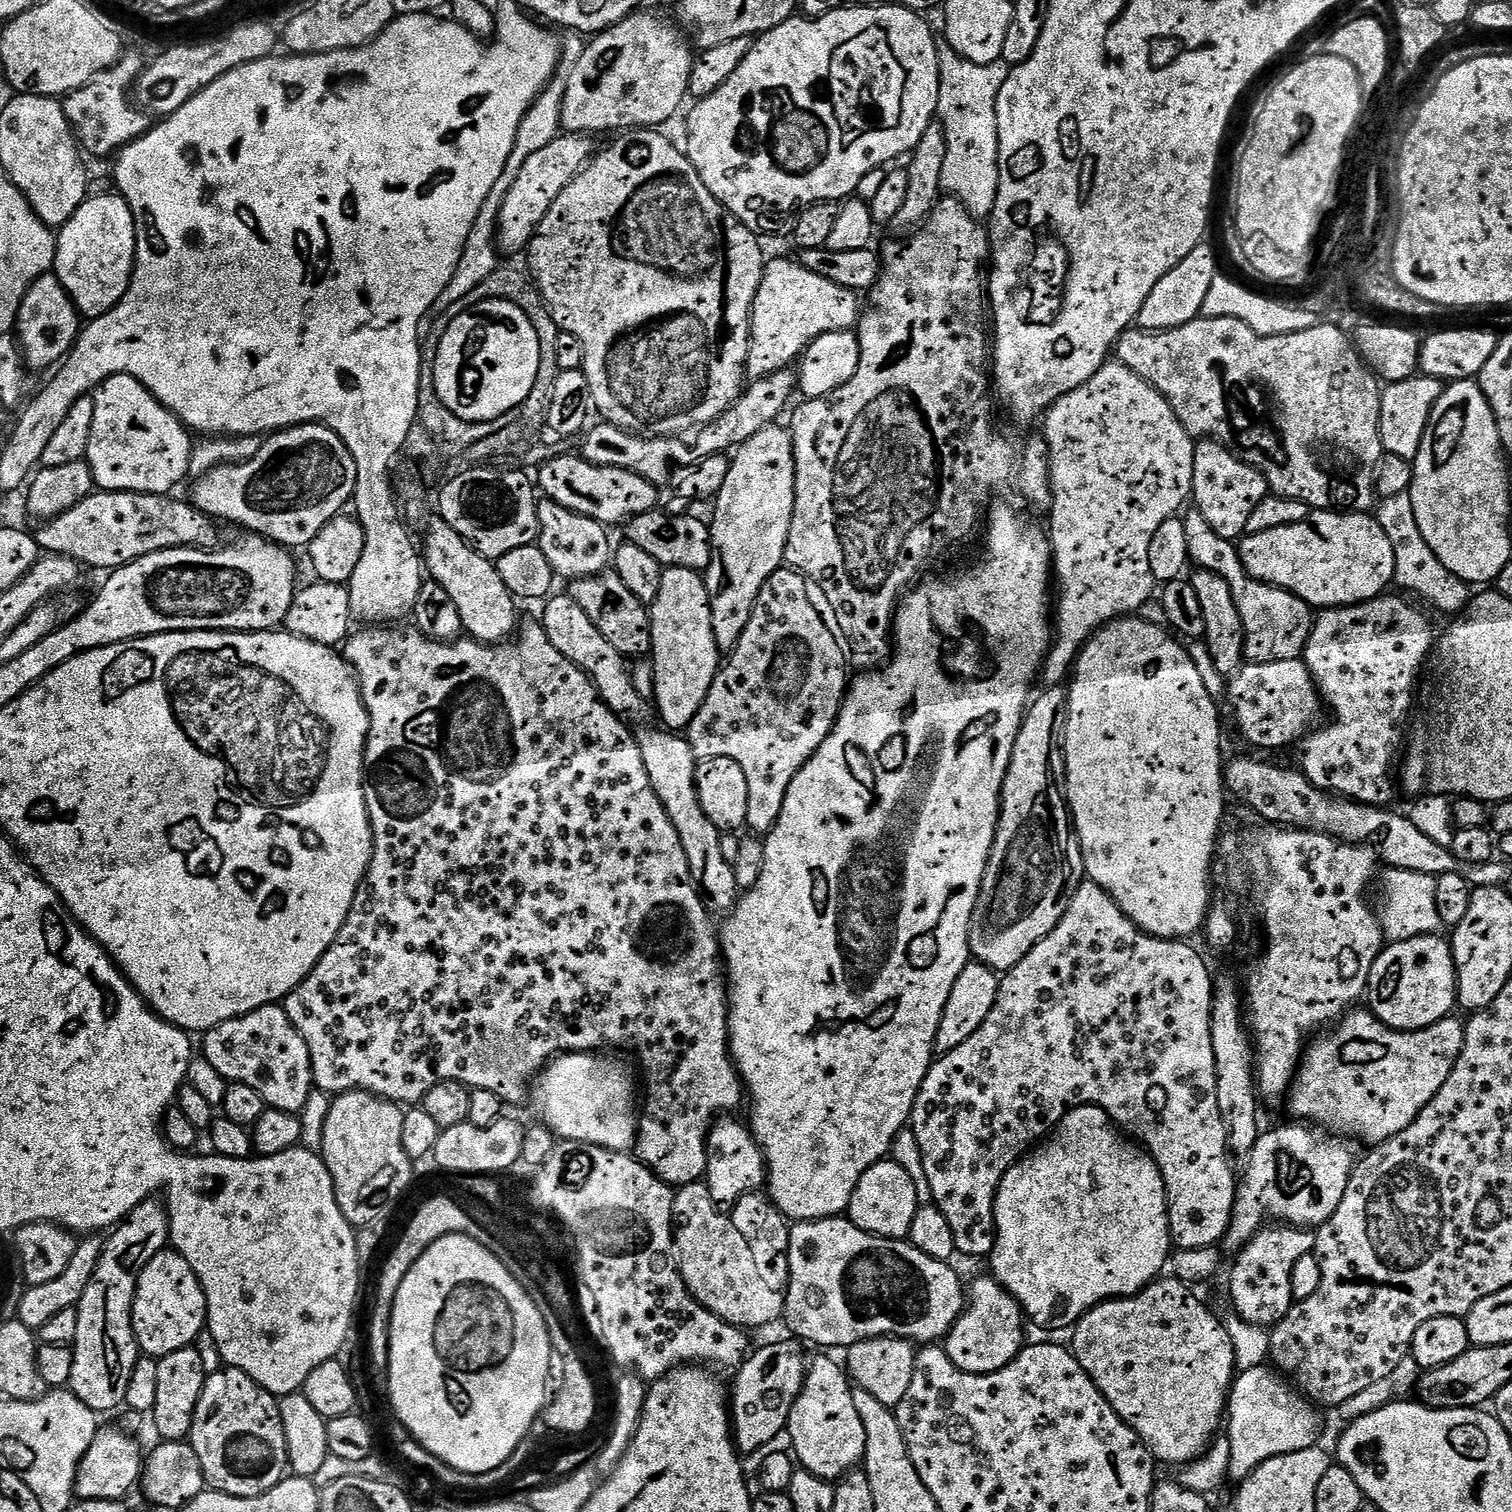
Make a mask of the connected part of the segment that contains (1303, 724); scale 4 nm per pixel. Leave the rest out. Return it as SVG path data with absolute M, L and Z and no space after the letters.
M1300 658L1241 664L1227 681L1226 704L1232 707L1232 716L1236 719L1236 728L1241 738L1256 748L1295 745L1317 723L1315 720L1319 718L1322 709L1316 681Z

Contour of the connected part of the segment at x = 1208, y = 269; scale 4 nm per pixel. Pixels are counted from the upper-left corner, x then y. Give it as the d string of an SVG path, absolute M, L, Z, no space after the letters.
M1202 242L1154 290L1150 290L1150 298L1142 302L1142 310L1136 316L1136 324L1145 332L1166 332L1174 330L1178 326L1186 326L1186 322L1197 319L1203 313L1204 303L1206 302L1206 293L1210 290L1210 285L1214 283L1214 278L1218 274L1216 268L1216 252L1208 245L1208 242Z

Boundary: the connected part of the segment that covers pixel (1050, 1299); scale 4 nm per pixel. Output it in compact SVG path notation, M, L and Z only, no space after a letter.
M1083 1104L1070 1109L1043 1143L1033 1147L1012 1165L1011 1170L1002 1178L1000 1189L996 1191L996 1245L992 1248L990 1257L992 1263L990 1272L994 1279L1019 1302L1025 1317L1031 1323L1033 1320L1040 1328L1071 1329L1077 1320L1081 1320L1090 1309L1104 1303L1105 1300L1118 1300L1122 1296L1138 1294L1163 1273L1160 1271L1169 1263L1172 1247L1172 1234L1168 1230L1168 1195L1158 1166L1143 1147L1137 1146L1131 1139L1121 1135L1113 1127L1109 1116L1093 1104Z

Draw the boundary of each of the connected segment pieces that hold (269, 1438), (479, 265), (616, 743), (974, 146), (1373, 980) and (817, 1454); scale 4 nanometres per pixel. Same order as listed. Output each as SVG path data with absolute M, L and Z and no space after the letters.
M225 1367L205 1379L190 1443L202 1462L205 1485L235 1498L258 1498L278 1486L289 1471L286 1430L277 1397L237 1368Z
M557 74L551 77L540 97L532 101L532 105L525 111L522 122L517 124L514 150L510 150L506 170L500 172L498 182L494 182L490 194L485 196L482 202L482 210L477 212L474 226L469 231L468 241L462 245L458 266L452 269L450 282L445 284L443 290L438 294L438 304L441 309L443 307L448 308L451 304L458 303L459 300L461 302L467 301L471 292L478 290L478 286L482 286L482 282L486 282L486 278L490 278L490 274L494 274L494 270L501 267L502 253L498 243L498 229L502 204L506 194L510 194L510 186L514 186L514 180L518 178L518 170L522 170L522 165L537 150L550 146L550 142L554 142L554 138L561 135L562 102L567 85L568 81L563 75Z
M536 622L536 624L532 624L532 625L530 625L530 626L529 626L529 628L528 628L528 629L526 629L526 630L525 630L525 632L524 632L524 633L522 633L522 632L523 632L523 631L521 631L521 632L520 632L520 633L519 633L519 635L517 635L517 636L516 636L516 637L515 637L515 639L513 639L513 640L512 640L512 641L511 641L511 642L501 642L501 643L498 643L498 644L482 644L482 643L480 643L480 641L479 641L479 640L474 640L474 639L471 639L471 638L457 638L457 639L454 639L454 640L452 640L452 641L451 641L451 642L445 642L445 641L442 641L442 640L434 640L434 639L432 639L432 638L430 638L430 637L428 637L428 636L425 636L425 635L424 635L424 634L423 634L423 632L421 632L421 631L420 631L420 629L419 629L419 628L417 628L417 627L416 627L416 626L410 626L410 628L404 628L404 627L408 627L408 626L364 626L364 627L361 627L361 628L364 628L364 629L362 629L362 630L361 630L361 632L359 632L359 630L356 630L356 631L353 631L353 632L352 632L352 633L351 633L351 635L349 635L349 637L348 637L348 639L347 639L347 641L346 641L346 643L345 643L345 644L344 644L344 645L343 645L343 648L342 648L342 655L343 655L343 657L344 657L344 659L345 659L345 660L347 660L347 661L348 661L348 663L349 663L349 664L351 664L351 665L352 665L352 668L353 668L353 671L354 671L354 672L355 672L355 674L356 674L356 679L357 679L357 680L359 680L359 681L360 681L360 692L361 692L361 693L362 693L362 694L363 694L363 696L364 696L364 704L365 704L365 705L366 705L366 707L368 707L368 721L369 721L369 722L370 722L370 730L369 730L369 731L368 731L368 749L367 749L367 750L365 750L365 752L364 752L364 758L365 758L365 761L366 761L366 779L365 779L365 781L364 781L364 797L365 797L365 798L366 798L366 806L367 806L367 807L368 807L368 817L369 817L369 818L370 818L370 826L371 826L371 827L372 827L372 861L371 861L371 862L370 862L370 866L369 866L369 867L368 867L368 874L367 874L367 877L366 877L366 882L365 882L365 883L363 883L363 884L361 884L361 885L360 885L360 889L359 889L359 890L358 890L358 894L357 894L357 895L356 895L356 897L355 897L355 898L354 898L354 902L353 902L353 903L352 903L352 905L351 905L351 906L350 906L350 914L349 914L349 915L348 915L348 917L347 917L347 918L346 918L346 922L345 922L345 923L344 923L344 925L343 925L343 926L342 926L342 930L341 930L341 931L340 931L340 933L339 933L339 934L338 934L338 938L334 938L334 942L333 942L333 943L332 943L332 945L331 945L331 946L330 946L330 950L326 950L326 954L325 954L325 955L324 955L324 956L323 956L323 958L322 958L322 959L321 959L321 960L320 960L320 961L319 961L319 962L318 962L318 966L314 966L314 970L313 970L313 971L312 971L312 973L310 973L310 975L309 975L309 976L307 976L307 977L306 977L306 978L305 978L305 980L304 980L304 983L303 983L303 984L300 984L300 985L298 985L298 987L297 987L297 988L295 988L295 989L294 989L294 990L293 990L293 992L291 992L291 993L290 993L290 994L289 994L289 995L288 995L288 996L287 996L287 998L286 998L286 999L284 999L284 1001L283 1001L283 1002L282 1002L282 1007L283 1007L283 1010L284 1010L284 1013L286 1013L286 1015L287 1015L287 1016L288 1016L288 1017L289 1017L289 1018L290 1018L290 1022L291 1022L291 1023L292 1023L292 1024L293 1024L293 1026L295 1026L295 1027L296 1027L296 1029L297 1029L297 1030L298 1030L298 1034L302 1034L302 1038L303 1038L303 1039L304 1039L304 1041L305 1041L305 1042L306 1042L306 1046L307 1046L307 1047L308 1047L308 1053L309 1053L309 1054L310 1054L310 1062L311 1062L311 1063L312 1063L312 1082L313 1082L313 1085L315 1085L315 1087L316 1087L316 1088L317 1088L317 1089L319 1089L319 1091L322 1091L322 1092L326 1092L326 1093L329 1093L329 1094L339 1094L339 1093L341 1093L341 1092L355 1092L355 1091L357 1091L357 1090L359 1090L359 1091L362 1091L362 1092L373 1092L373 1093L374 1093L374 1095L376 1095L376 1096L381 1096L381 1097L382 1097L382 1098L383 1098L383 1100L391 1100L391 1101L392 1101L392 1103L393 1103L393 1104L399 1104L399 1105L401 1105L401 1106L416 1106L416 1105L419 1105L419 1104L420 1104L420 1103L421 1103L421 1101L423 1101L423 1098L424 1098L424 1095L425 1095L425 1094L427 1094L427 1092L428 1092L428 1091L430 1091L430 1090L431 1090L431 1089L432 1089L432 1087L433 1087L433 1086L435 1086L435 1084L437 1084L437 1082L438 1082L438 1081L439 1081L439 1080L453 1080L453 1081L454 1081L454 1082L462 1082L462 1083L463 1083L463 1084L467 1084L467 1085L468 1085L468 1087L469 1087L469 1089L472 1089L472 1090L477 1090L477 1089L476 1089L476 1088L481 1088L481 1090L482 1090L482 1091L484 1091L484 1092L493 1092L493 1094L494 1094L494 1095L496 1095L496 1096L497 1096L497 1098L498 1098L498 1099L500 1099L500 1100L505 1100L505 1102L506 1102L506 1103L508 1103L508 1104L520 1104L520 1103L522 1103L522 1102L523 1102L523 1100L524 1100L524 1099L525 1099L525 1100L526 1100L526 1101L527 1101L527 1100L528 1100L528 1099L529 1099L529 1096L530 1096L530 1085L531 1085L531 1084L532 1084L532 1083L533 1083L533 1080L534 1080L534 1077L535 1077L535 1076L536 1076L536 1075L537 1075L537 1073L539 1073L539 1071L540 1071L540 1069L541 1069L541 1068L543 1068L543 1067L544 1067L544 1065L545 1065L545 1064L547 1064L547 1063L548 1063L548 1061L549 1061L549 1060L551 1060L551 1059L553 1059L553 1057L558 1057L558 1056L563 1056L563 1055L564 1055L564 1053L566 1053L566 1052L595 1052L595 1053L599 1053L599 1052L600 1052L600 1051L601 1051L601 1050L620 1050L620 1049L616 1049L616 1048L624 1048L624 1047L628 1047L628 1048L633 1048L633 1050L634 1050L634 1051L636 1051L636 1056L637 1056L637 1058L638 1058L638 1059L640 1059L640 1068L641 1068L641 1069L640 1069L640 1068L639 1068L639 1071L640 1071L640 1072L641 1072L641 1073L642 1073L642 1084L643 1084L643 1087L644 1087L644 1084L645 1084L645 1086L646 1086L646 1087L648 1087L648 1089L646 1089L646 1090L645 1090L645 1092L644 1092L644 1089L643 1089L643 1092L642 1092L642 1111L641 1111L641 1112L640 1112L640 1113L639 1113L639 1116L638 1116L638 1127L637 1127L637 1129L636 1129L636 1143L635 1143L635 1145L634 1145L634 1152L635 1152L635 1155L636 1155L636 1156L637 1156L637 1157L638 1157L638 1159L639 1159L639 1161L640 1161L640 1163L642 1163L642 1164L646 1164L646 1165L648 1165L648 1167L649 1167L649 1168L651 1168L651 1170L652 1170L652 1173L654 1173L654 1175L656 1175L656 1176L657 1176L657 1178L659 1178L659 1180L663 1180L663 1181L664 1181L664 1183L665 1183L665 1184L667 1184L667 1185L669 1185L669 1186L683 1186L683 1185L686 1185L686 1184L695 1184L695 1183L697 1183L697 1181L699 1181L699 1180L700 1180L700 1179L701 1179L701 1177L703 1177L703 1175L704 1175L704 1171L705 1171L705 1170L706 1170L706 1150L707 1150L707 1149L708 1149L708 1129L709 1129L709 1127L710 1127L710 1125L711 1125L711 1123L712 1123L712 1121L713 1121L713 1120L715 1120L715 1119L716 1119L716 1117L717 1117L717 1116L719 1116L719 1115L721 1115L721 1114L728 1114L728 1113L731 1113L731 1112L732 1112L732 1111L733 1111L733 1110L736 1110L736 1109L732 1109L732 1108L736 1108L736 1107L738 1107L738 1106L739 1106L739 1104L740 1104L740 1092L741 1092L741 1096L742 1096L742 1081L741 1081L741 1079L740 1079L740 1077L739 1077L739 1075L738 1075L738 1073L737 1073L737 1071L736 1071L736 1069L735 1069L735 1065L734 1065L734 1064L733 1064L733 1063L732 1063L732 1057L731 1057L731 1052L730 1052L730 1051L729 1051L729 1049L728 1049L728 989L727 989L727 987L726 987L726 976L725 976L725 973L724 973L724 970L723 970L723 967L722 967L722 962L721 962L721 959L720 959L720 953L721 953L721 951L720 951L720 944L719 944L719 933L718 933L718 930L717 930L717 927L716 927L716 926L715 926L715 923L714 923L714 924L712 924L712 920L713 920L713 917L712 917L712 916L711 916L711 913L710 913L710 912L709 912L709 911L708 911L708 909L707 909L707 908L705 908L705 907L704 907L704 901L703 901L703 900L701 900L701 899L700 899L700 894L699 894L699 891L698 891L698 889L697 889L697 887L696 887L696 885L695 885L695 884L693 884L693 883L692 883L692 875L691 875L691 874L690 874L690 866L689 866L689 865L688 865L688 863L687 863L687 862L686 862L686 852L685 852L685 851L684 851L684 850L682 850L682 842L681 842L681 841L679 841L679 839L678 839L678 832L677 832L677 831L676 831L676 830L674 830L674 822L670 822L670 818L669 818L669 817L668 817L668 815L667 815L667 814L666 814L666 810L665 810L665 809L664 809L664 807L663 807L663 806L662 806L662 802L658 802L658 794L654 794L654 790L653 790L653 789L652 789L652 787L651 787L651 786L650 786L650 778L649 778L649 777L648 777L648 775L647 775L647 774L646 774L646 765L645 765L645 764L643 764L643 763L642 763L642 750L638 750L638 742L637 742L637 741L636 741L636 738L635 738L635 735L634 735L634 732L633 732L633 729L631 729L631 730L630 730L630 729L628 729L628 728L631 728L631 727L629 727L629 725L628 725L628 724L627 724L627 723L625 723L625 721L624 721L624 720L623 720L623 719L621 719L621 717L619 717L619 716L617 716L617 715L616 715L616 713L615 713L615 712L611 712L611 710L610 710L610 709L609 709L609 708L607 708L607 706L606 706L606 705L605 705L605 704L604 704L604 702L603 702L603 700L601 700L601 699L600 699L600 695L599 695L599 694L598 694L598 690L597 690L597 689L596 689L596 687L595 687L595 686L594 686L594 685L592 685L592 680L591 680L591 678L589 678L589 677L588 677L588 676L587 676L587 674L585 674L585 672L583 672L583 670L582 670L582 669L581 669L581 668L579 668L579 667L578 667L578 666L574 666L574 662L570 662L570 658L566 658L566 657L565 657L565 656L563 656L563 655L562 655L562 654L558 654L558 650L554 650L554 642L550 642L550 638L549 638L549 637L548 637L548 635L547 635L547 634L546 634L546 630L545 630L545 629L544 629L544 626L543 626L543 623L540 623L540 622Z
M946 42L937 43L938 62L940 63L940 89L938 90L938 106L936 115L944 125L946 134L946 163L942 166L941 189L951 199L958 201L971 216L977 218L991 217L994 202L998 198L998 114L996 99L1002 82L1006 82L1010 71L1003 60L995 60L989 64L970 62L962 58Z
M1439 935L1416 936L1409 940L1402 940L1396 943L1389 943L1380 953L1380 957L1374 962L1374 966L1368 971L1368 986L1366 989L1367 1007L1377 1016L1382 1023L1391 1028L1397 1028L1399 1032L1416 1032L1420 1028L1428 1028L1432 1024L1437 1024L1439 1020L1445 1019L1448 1012L1456 1004L1456 963L1452 961L1452 950L1447 939L1439 940Z
M816 1354L820 1356L811 1357L810 1363L807 1365L806 1371L804 1373L804 1385L802 1386L802 1390L798 1394L798 1398L794 1402L794 1406L790 1410L790 1418L788 1419L788 1426L786 1431L790 1434L790 1438L792 1439L792 1452L794 1453L795 1459L798 1461L799 1467L803 1469L805 1472L809 1472L810 1474L814 1474L818 1478L822 1478L823 1480L829 1482L839 1481L841 1478L848 1475L849 1472L853 1471L863 1461L864 1451L866 1450L866 1430L862 1427L862 1418L858 1418L858 1410L854 1407L854 1394L853 1383L845 1369L843 1367L840 1368L835 1364L834 1361L831 1360L831 1355L828 1354Z

